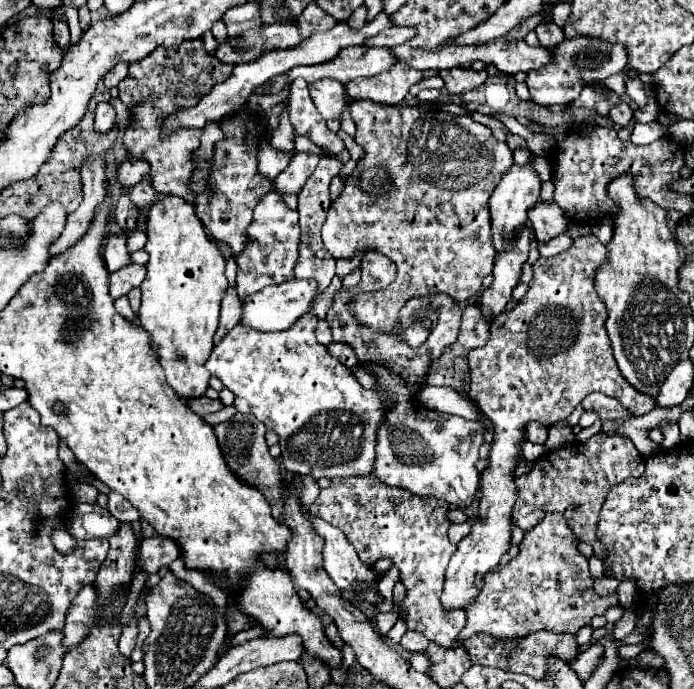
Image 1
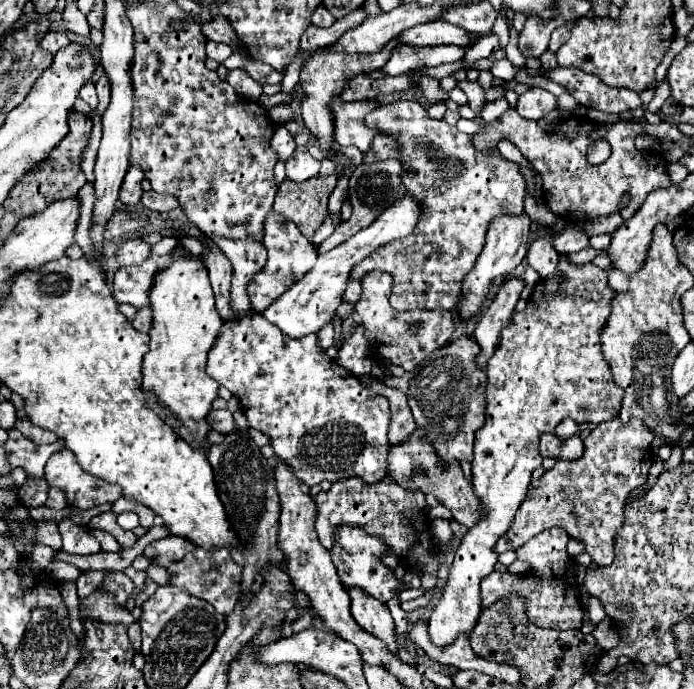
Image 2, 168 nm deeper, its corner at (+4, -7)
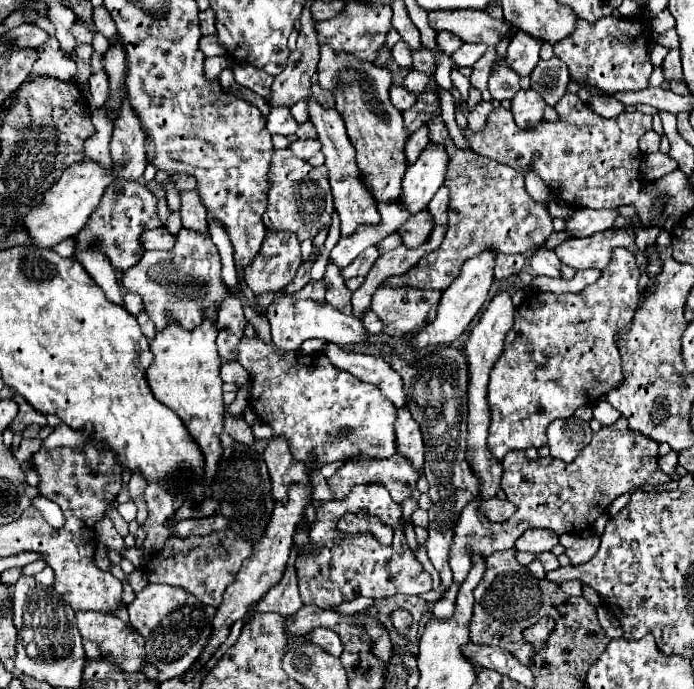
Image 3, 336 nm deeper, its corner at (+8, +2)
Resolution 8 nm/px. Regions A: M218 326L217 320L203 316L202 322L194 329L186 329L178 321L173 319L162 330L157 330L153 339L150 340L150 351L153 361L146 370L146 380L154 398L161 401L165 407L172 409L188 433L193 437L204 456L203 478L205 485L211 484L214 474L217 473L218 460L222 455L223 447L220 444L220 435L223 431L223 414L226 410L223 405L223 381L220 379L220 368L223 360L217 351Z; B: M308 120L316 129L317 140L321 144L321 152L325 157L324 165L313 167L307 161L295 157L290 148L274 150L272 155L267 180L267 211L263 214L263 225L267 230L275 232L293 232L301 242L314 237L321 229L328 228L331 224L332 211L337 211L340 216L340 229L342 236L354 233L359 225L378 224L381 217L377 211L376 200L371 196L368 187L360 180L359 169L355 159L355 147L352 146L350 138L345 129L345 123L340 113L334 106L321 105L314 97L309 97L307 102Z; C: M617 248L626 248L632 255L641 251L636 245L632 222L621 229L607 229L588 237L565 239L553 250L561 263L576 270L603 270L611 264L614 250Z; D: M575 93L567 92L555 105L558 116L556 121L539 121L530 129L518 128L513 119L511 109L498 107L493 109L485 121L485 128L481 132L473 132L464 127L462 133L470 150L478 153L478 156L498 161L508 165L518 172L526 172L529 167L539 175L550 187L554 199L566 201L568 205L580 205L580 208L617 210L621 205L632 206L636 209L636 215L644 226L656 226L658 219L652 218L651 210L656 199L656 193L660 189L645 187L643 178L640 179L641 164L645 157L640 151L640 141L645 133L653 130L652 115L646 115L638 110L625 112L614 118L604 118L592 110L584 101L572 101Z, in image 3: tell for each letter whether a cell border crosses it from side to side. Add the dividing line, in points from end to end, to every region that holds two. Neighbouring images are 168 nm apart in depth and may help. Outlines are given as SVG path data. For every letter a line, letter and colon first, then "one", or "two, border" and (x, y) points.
A: one
B: two, border (324, 164), (329, 187), (335, 209)
C: one
D: one

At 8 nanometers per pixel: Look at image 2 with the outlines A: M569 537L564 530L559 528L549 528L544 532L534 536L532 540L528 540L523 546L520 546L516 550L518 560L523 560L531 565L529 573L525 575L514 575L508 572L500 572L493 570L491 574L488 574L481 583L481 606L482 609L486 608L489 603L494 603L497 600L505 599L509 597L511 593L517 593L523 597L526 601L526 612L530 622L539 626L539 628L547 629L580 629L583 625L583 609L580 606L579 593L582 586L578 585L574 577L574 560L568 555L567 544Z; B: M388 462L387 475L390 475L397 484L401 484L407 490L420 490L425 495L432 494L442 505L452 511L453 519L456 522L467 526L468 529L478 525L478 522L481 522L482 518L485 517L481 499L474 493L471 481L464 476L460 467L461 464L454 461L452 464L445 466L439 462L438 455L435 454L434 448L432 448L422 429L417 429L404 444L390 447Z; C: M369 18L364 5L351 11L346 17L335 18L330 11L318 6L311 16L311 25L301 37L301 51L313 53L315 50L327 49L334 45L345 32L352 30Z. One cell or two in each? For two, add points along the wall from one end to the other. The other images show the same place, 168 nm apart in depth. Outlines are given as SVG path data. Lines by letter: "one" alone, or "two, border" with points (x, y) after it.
A: one
B: one
C: two, border (337, 19), (328, 27), (311, 25)

